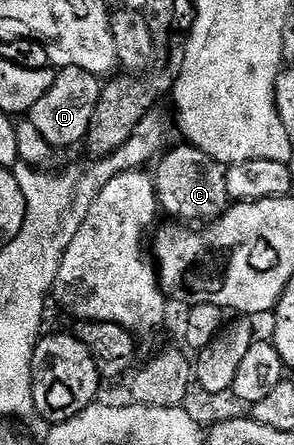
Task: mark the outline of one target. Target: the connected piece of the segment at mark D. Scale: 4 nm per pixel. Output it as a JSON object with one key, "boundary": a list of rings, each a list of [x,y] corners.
{"boundary":[[[66,66],[56,71],[51,88],[28,111],[27,118],[35,124],[39,136],[54,148],[78,146],[84,143],[89,134],[91,116],[95,116],[95,104],[101,95],[102,83],[98,75],[83,72],[83,68]]]}

